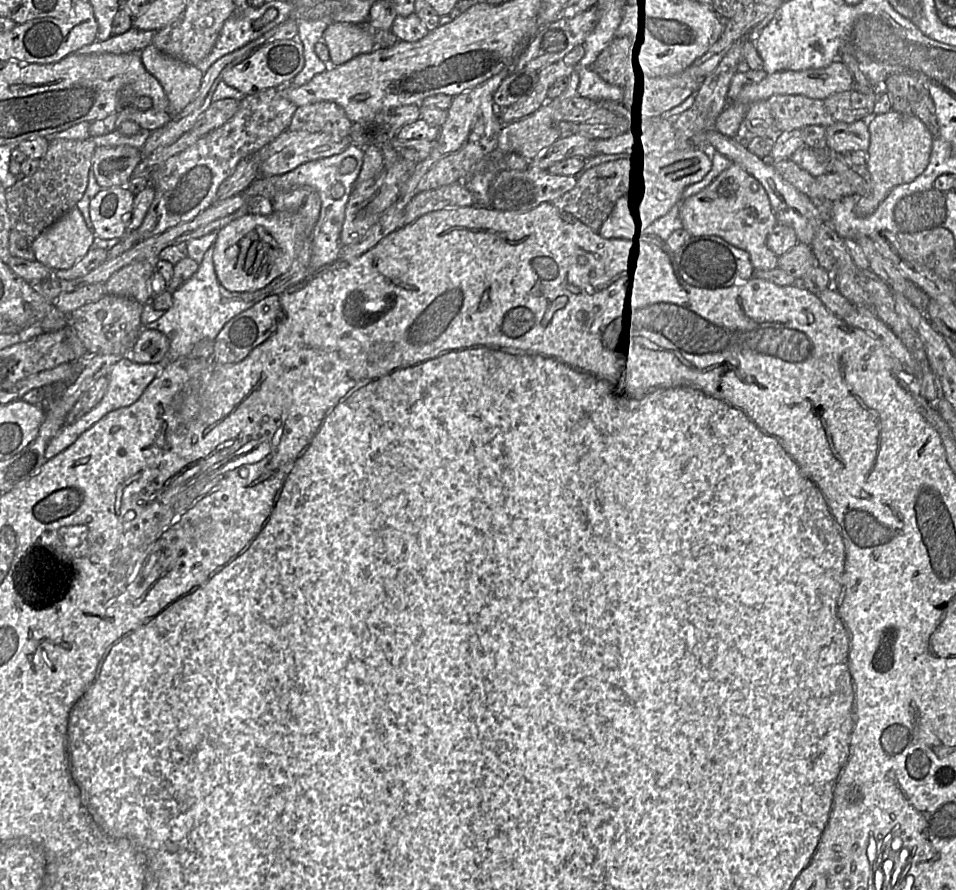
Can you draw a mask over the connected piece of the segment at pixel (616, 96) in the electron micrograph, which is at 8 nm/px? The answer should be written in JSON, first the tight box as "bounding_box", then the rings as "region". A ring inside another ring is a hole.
{"bounding_box":[575,65,623,103],"region":[[[575,65],[579,75],[576,96],[588,98],[596,103],[618,101],[623,96],[623,89],[604,82],[590,67]]]}

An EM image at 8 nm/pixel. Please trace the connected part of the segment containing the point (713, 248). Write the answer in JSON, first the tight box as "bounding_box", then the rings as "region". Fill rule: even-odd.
{"bounding_box":[675,235,756,289],"region":[[[716,235],[690,237],[675,253],[675,263],[686,283],[707,289],[728,288],[743,283],[754,277],[756,271],[747,251]]]}

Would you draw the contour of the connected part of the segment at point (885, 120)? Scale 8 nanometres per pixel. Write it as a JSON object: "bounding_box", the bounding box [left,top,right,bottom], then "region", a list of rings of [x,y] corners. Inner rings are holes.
{"bounding_box":[854,111,933,218],"region":[[[894,111],[881,115],[874,115],[868,123],[870,145],[866,155],[866,167],[872,179],[872,191],[869,195],[860,196],[854,207],[858,218],[872,214],[887,193],[895,186],[911,181],[924,169],[928,163],[933,137],[926,125],[913,115],[905,115]]]}

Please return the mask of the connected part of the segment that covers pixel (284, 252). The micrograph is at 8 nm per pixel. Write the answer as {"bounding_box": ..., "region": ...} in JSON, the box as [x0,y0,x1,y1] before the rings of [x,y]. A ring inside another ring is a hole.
{"bounding_box":[213,212,301,292],"region":[[[290,212],[248,213],[218,231],[213,263],[220,284],[230,292],[254,292],[287,272],[297,257],[301,219]]]}

